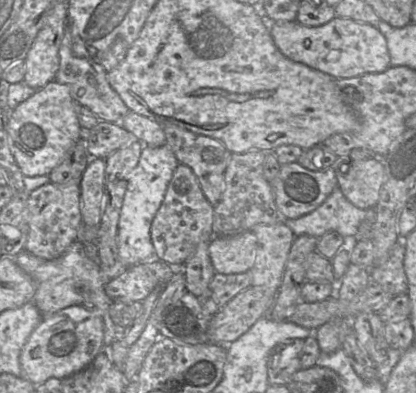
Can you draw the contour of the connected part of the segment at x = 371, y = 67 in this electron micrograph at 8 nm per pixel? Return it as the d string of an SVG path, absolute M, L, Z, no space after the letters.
M338 16L320 26L305 26L296 20L277 21L270 23L269 32L285 57L336 79L381 73L391 66L385 37L368 23Z

